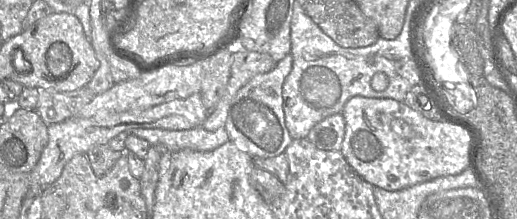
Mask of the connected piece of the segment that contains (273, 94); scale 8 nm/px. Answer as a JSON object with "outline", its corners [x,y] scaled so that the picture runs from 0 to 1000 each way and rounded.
{"outline":[[[557,247],[524,324],[491,347],[460,416],[447,470],[433,575],[441,630],[462,685],[487,721],[542,708],[567,639],[551,566],[545,434],[547,379],[565,297],[567,260]]]}

